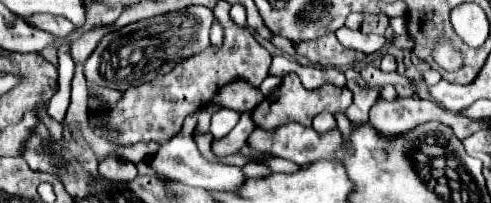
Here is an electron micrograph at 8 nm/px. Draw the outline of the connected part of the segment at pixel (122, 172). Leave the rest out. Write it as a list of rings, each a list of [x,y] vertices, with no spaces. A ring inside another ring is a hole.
[[[111,155],[111,157],[107,157],[99,163],[99,173],[101,173],[103,179],[127,183],[127,181],[137,177],[137,167],[131,161],[123,161],[121,157]]]

